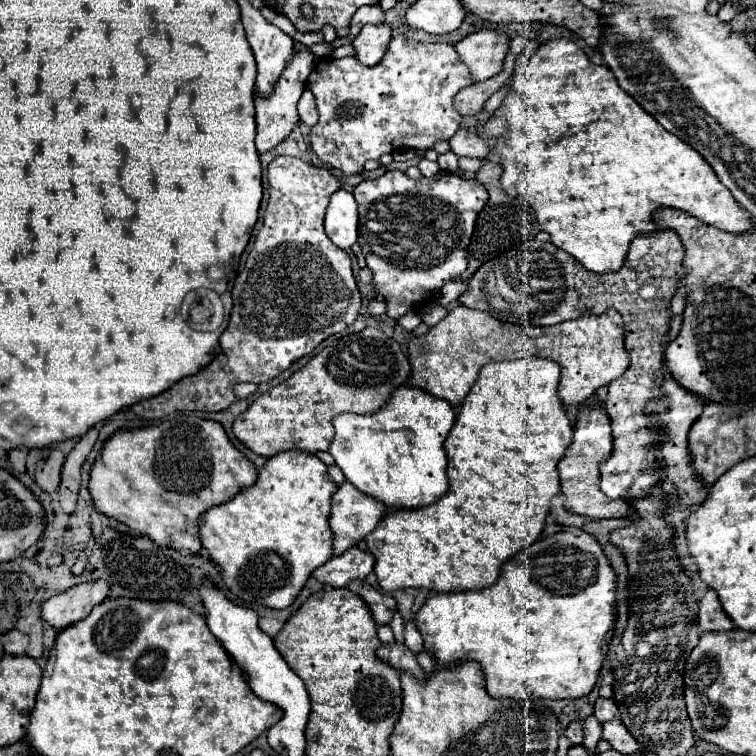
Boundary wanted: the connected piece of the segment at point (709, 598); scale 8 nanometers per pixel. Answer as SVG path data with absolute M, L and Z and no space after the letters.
M709 589L707 595L699 601L699 629L703 633L735 629L733 621L725 615L725 611L717 599L717 593L713 589Z

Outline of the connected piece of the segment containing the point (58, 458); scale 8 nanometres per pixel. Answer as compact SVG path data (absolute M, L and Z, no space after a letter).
M51 449L47 461L41 459L41 451L31 451L27 455L27 473L43 491L55 493L61 481L63 461L65 461L65 455L61 449Z

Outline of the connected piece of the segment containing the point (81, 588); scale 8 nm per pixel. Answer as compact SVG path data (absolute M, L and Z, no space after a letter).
M103 581L75 585L73 589L45 601L41 609L41 621L61 631L85 619L95 605L105 601L107 593L109 593L109 587Z

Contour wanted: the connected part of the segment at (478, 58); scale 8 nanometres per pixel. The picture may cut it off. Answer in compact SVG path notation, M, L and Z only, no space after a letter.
M483 29L461 39L455 49L469 67L471 77L485 81L503 69L503 59L509 53L509 37L493 29Z

